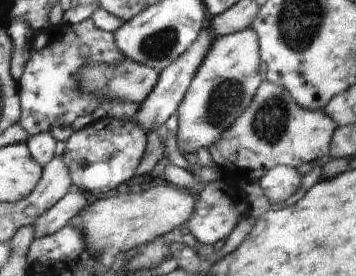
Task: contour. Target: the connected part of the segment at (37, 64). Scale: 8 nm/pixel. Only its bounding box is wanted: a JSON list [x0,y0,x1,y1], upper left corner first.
[19,18,125,136]

